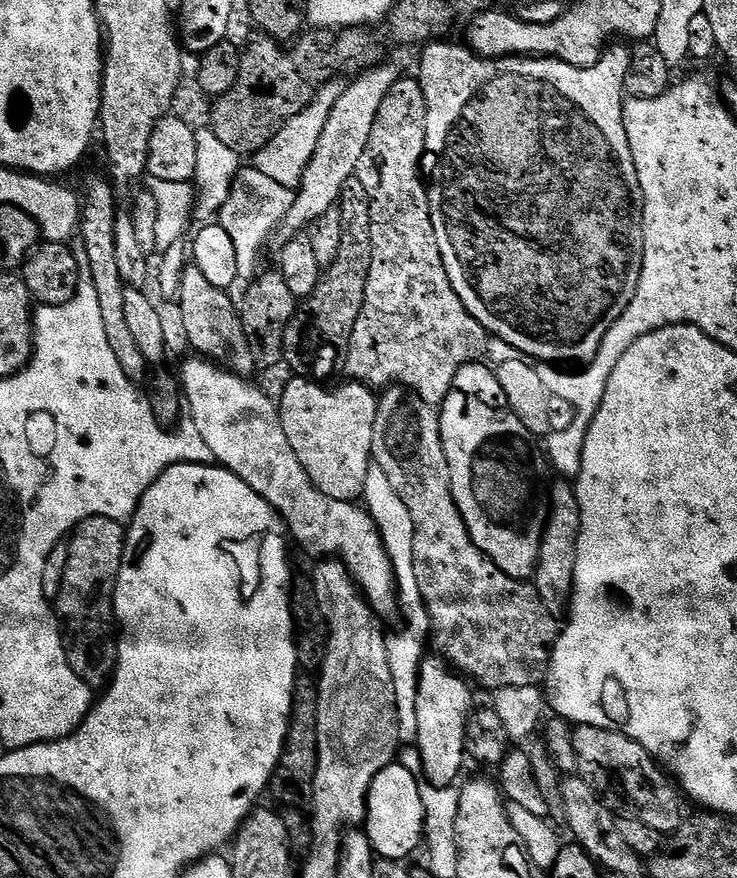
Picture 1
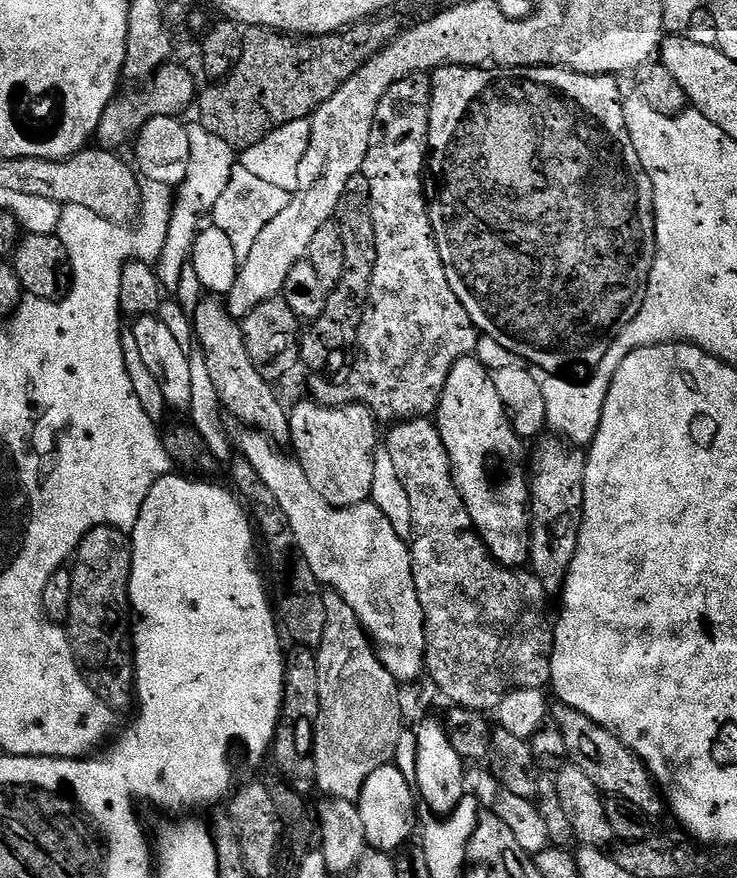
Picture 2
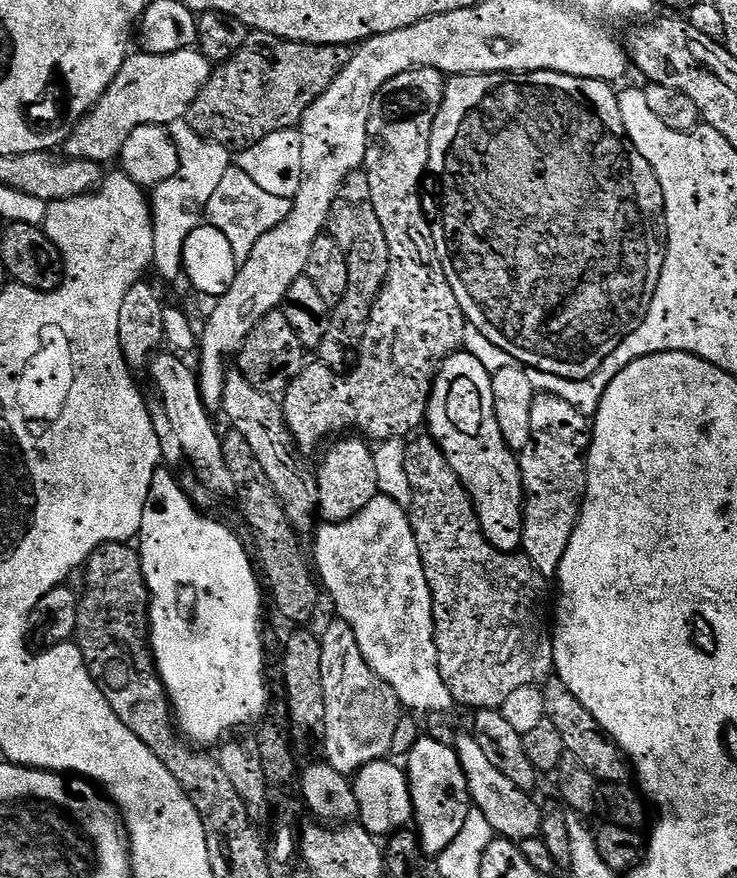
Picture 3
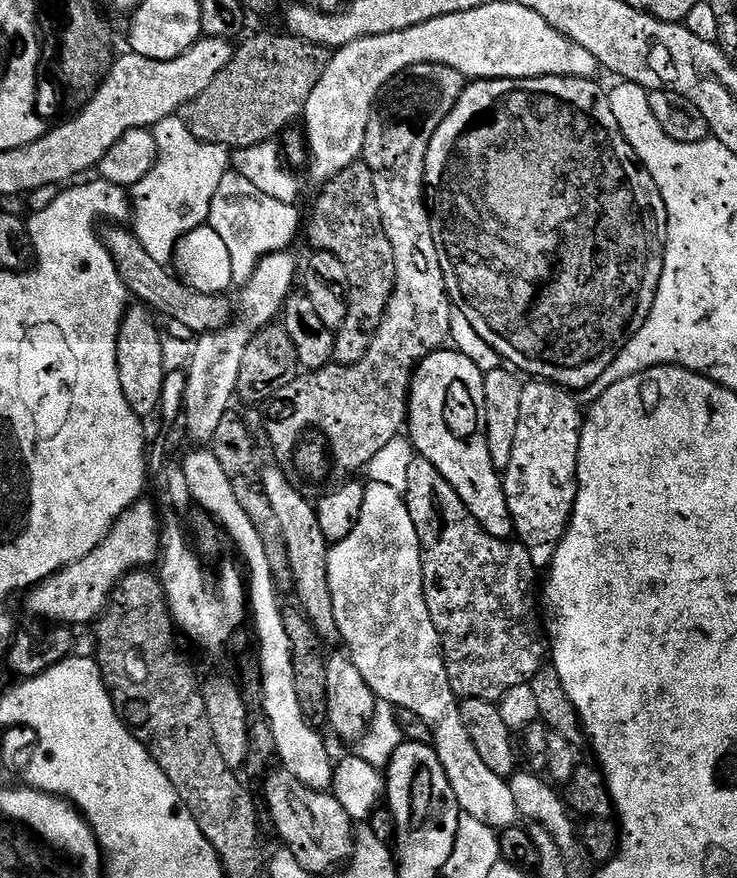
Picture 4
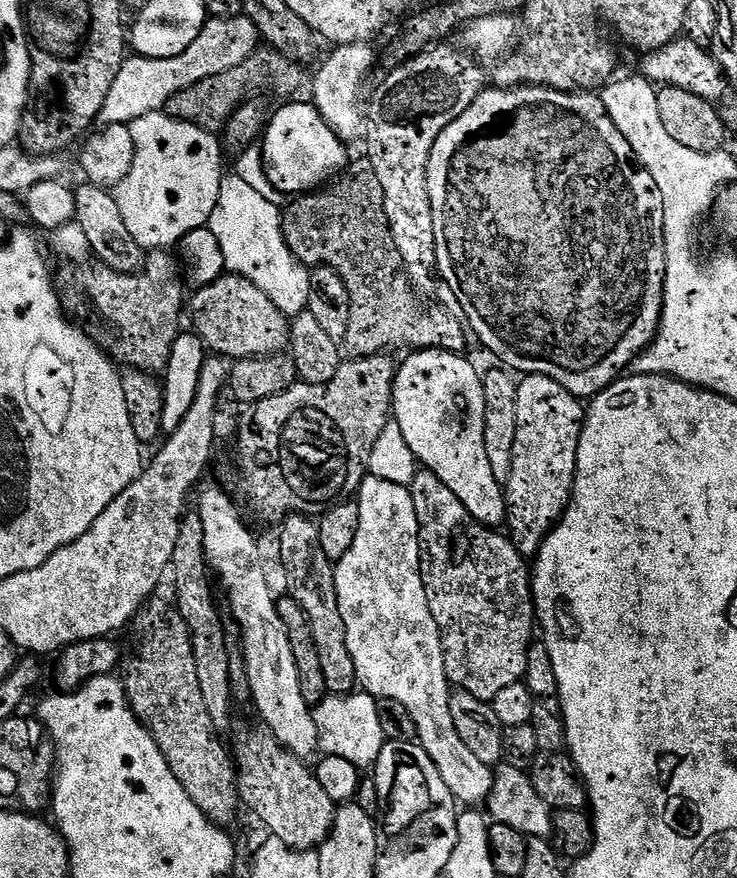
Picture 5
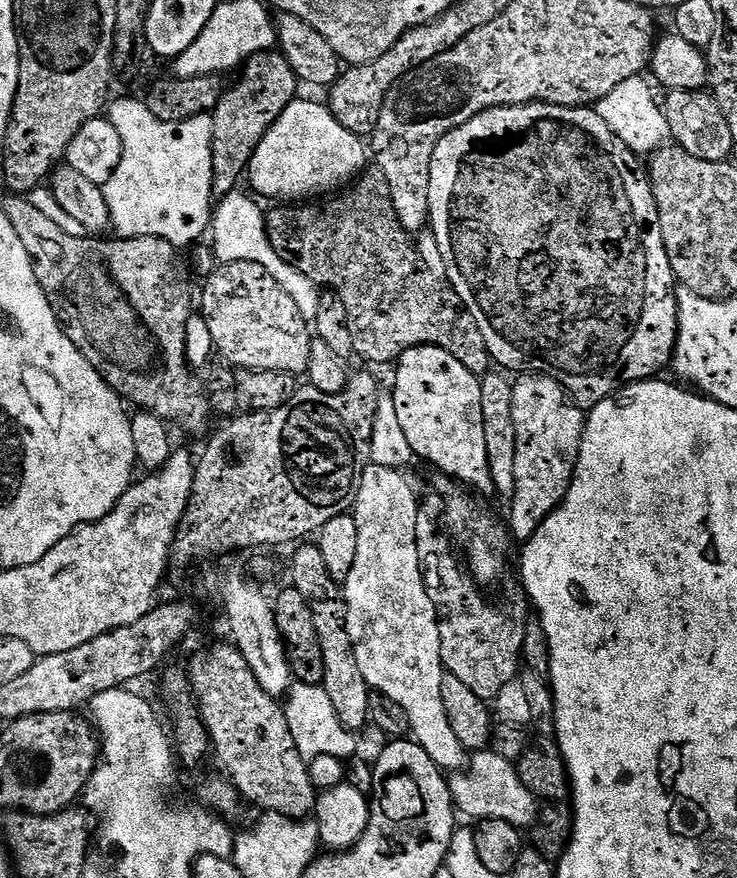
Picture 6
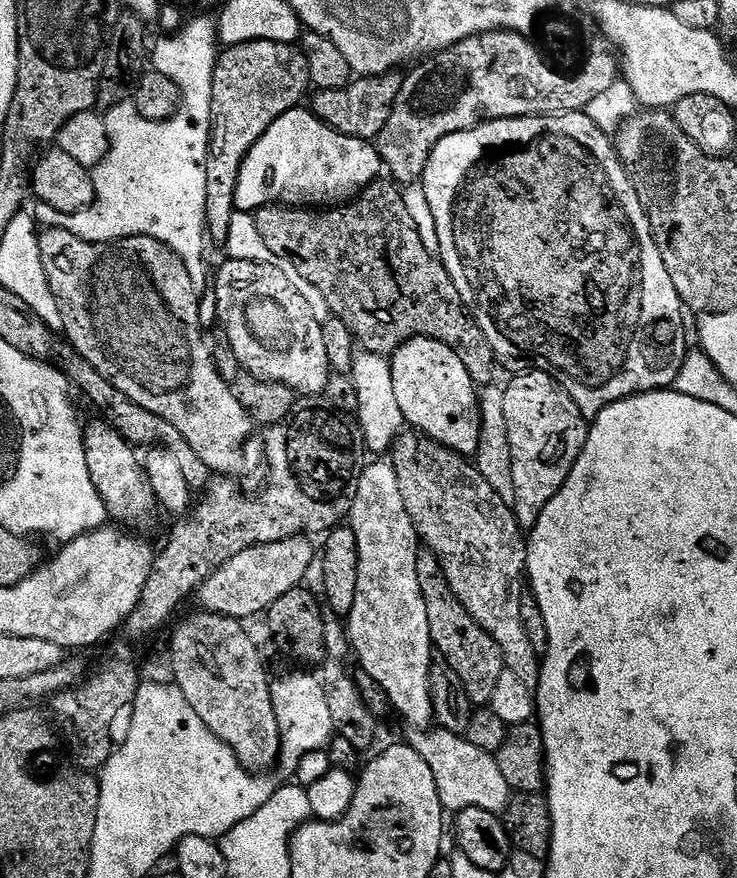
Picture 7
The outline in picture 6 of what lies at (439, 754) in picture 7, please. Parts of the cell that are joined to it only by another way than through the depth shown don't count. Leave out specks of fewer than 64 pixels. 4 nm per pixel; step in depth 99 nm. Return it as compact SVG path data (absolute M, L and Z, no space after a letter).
M488 748L471 755L466 772L455 773L451 777L450 787L456 810L473 820L500 820L526 830L531 827L539 812L537 798L522 785L515 763Z

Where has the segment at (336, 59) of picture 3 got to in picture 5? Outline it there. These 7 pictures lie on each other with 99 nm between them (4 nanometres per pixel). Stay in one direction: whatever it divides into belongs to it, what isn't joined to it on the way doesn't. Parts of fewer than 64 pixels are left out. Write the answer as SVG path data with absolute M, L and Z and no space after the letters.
M261 46L256 49L246 62L238 62L231 70L222 70L222 74L214 74L214 78L202 78L202 82L194 82L194 86L186 86L186 90L178 90L174 98L170 98L166 114L175 120L193 124L213 134L219 133L231 116L243 104L249 103L259 92L273 92L280 98L292 98L304 84L305 69L296 61L278 54L270 47Z

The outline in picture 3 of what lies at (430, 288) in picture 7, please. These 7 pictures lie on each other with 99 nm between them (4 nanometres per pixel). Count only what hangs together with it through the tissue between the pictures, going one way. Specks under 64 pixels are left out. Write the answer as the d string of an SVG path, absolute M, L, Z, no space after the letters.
M363 170L352 172L342 182L332 203L326 228L334 242L342 246L342 254L346 256L346 270L350 274L346 294L342 294L342 302L331 309L328 329L318 349L319 363L336 370L344 360L344 344L355 345L363 338L370 310L388 278L386 234L382 234L382 222L378 222L378 214L370 198L368 175Z

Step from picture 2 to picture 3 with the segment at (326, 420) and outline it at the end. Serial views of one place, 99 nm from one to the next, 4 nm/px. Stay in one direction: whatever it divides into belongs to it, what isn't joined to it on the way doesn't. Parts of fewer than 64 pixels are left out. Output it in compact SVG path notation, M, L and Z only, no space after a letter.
M340 438L332 442L337 444L327 445L328 453L320 460L316 480L314 476L318 512L330 524L341 524L344 520L354 518L371 502L374 495L373 449L368 449L369 445L363 439L348 439L352 438Z

